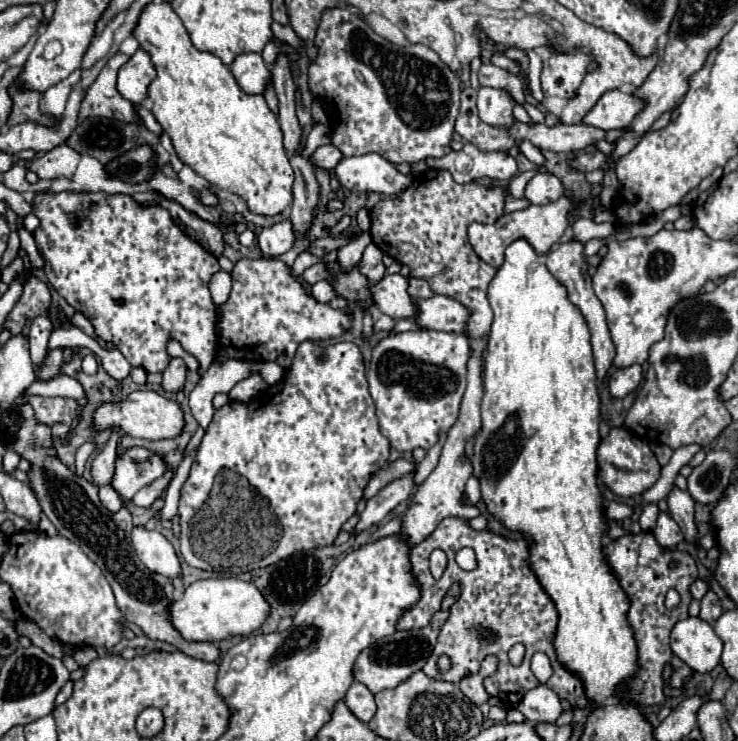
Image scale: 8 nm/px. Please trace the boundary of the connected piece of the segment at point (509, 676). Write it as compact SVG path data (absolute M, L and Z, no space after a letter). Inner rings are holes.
M448 517L444 519L436 531L426 537L422 543L418 543L410 551L410 573L416 579L420 587L420 599L416 605L410 609L404 609L402 617L396 623L396 631L412 631L412 629L422 629L430 623L432 615L442 609L442 599L446 597L448 589L458 583L460 585L460 595L456 597L454 605L450 607L450 615L446 623L440 629L438 643L428 657L424 665L424 673L436 681L450 681L450 683L460 683L462 677L474 675L480 671L480 663L488 655L498 657L498 669L494 677L484 679L484 687L492 697L498 697L500 701L516 707L522 697L538 687L538 679L530 671L530 659L536 651L542 651L550 657L552 663L552 677L546 681L546 685L560 697L566 699L574 709L584 709L588 705L588 699L584 695L582 683L578 677L574 677L570 671L566 671L554 653L552 641L556 633L556 623L558 623L558 613L554 609L552 599L544 593L540 587L536 575L528 567L528 541L526 539L504 539L500 535L494 535L490 531L474 531L466 525L464 519L454 519ZM462 547L470 547L476 553L476 569L474 571L464 571L456 565L454 553ZM434 549L442 549L448 557L448 565L444 569L444 575L434 581L428 569L428 557ZM522 643L526 647L526 655L522 665L512 665L508 661L508 651L512 645ZM446 653L452 661L452 669L448 673L440 673L436 669L436 659Z

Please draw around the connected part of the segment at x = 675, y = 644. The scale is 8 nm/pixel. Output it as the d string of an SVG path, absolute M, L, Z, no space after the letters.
M700 617L680 621L670 635L672 651L694 671L710 673L722 655L722 639Z

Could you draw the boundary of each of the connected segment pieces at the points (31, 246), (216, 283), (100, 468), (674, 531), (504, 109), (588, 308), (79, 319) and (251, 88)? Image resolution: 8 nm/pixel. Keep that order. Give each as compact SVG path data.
M22 227L22 229L18 229L18 235L20 235L20 245L22 245L22 249L28 253L30 261L32 261L32 267L42 267L44 261L42 261L40 253L38 253L38 245L36 245L32 233Z
M218 271L210 279L210 293L212 293L212 299L214 299L216 307L222 307L228 301L230 285L232 285L232 277L226 271Z
M112 429L110 433L110 439L106 441L104 449L94 455L92 459L92 467L90 467L90 473L92 473L92 481L100 487L100 485L108 485L114 477L114 463L116 463L116 445L118 445L118 437L120 437L120 429Z
M660 513L658 525L656 525L656 529L654 529L654 537L656 537L656 541L658 541L662 547L666 547L666 549L676 547L676 545L684 539L678 523L676 523L668 513Z
M480 87L478 89L478 111L480 119L488 125L510 125L514 121L512 109L514 109L514 99L500 89L492 87Z
M566 241L566 243L556 245L556 247L546 255L544 263L546 263L548 271L566 287L570 303L574 303L574 305L580 309L582 317L586 319L586 325L588 325L590 335L592 335L592 351L594 351L598 381L604 383L606 373L608 373L608 369L612 367L612 361L614 361L614 343L612 343L610 333L608 333L604 307L602 307L602 303L598 301L598 297L594 295L594 289L592 289L592 281L590 281L590 275L588 275L588 265L586 265L584 253L582 253L582 243L578 243L578 241Z
M76 313L76 315L72 317L72 323L74 323L78 329L82 329L86 335L90 335L90 337L94 337L94 335L96 335L96 333L94 333L92 323L90 323L82 313Z
M244 53L234 59L230 65L232 75L236 77L238 85L248 95L262 95L272 81L270 69L266 67L260 53Z

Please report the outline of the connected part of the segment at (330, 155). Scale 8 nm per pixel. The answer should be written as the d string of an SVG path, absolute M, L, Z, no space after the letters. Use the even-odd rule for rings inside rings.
M322 145L312 153L310 159L316 167L330 171L330 169L334 169L334 165L338 165L338 161L342 161L342 151L334 145Z

